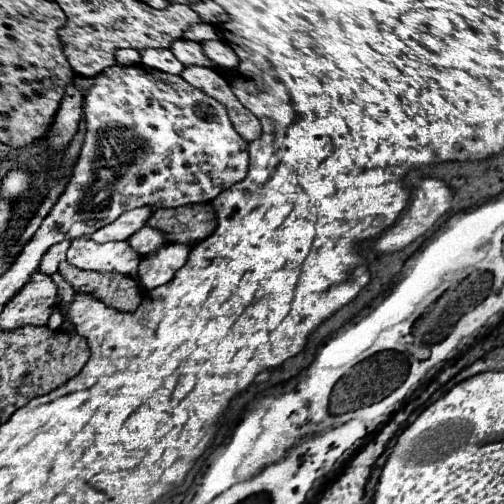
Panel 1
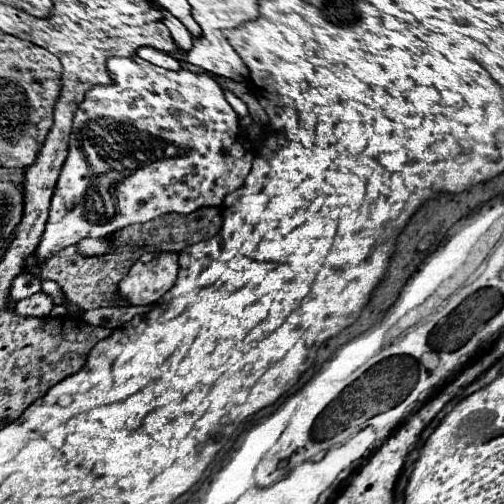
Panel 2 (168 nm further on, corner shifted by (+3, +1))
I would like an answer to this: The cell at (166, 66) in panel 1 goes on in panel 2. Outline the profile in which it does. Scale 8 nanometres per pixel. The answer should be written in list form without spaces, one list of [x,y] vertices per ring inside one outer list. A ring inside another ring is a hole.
[[[139,47],[139,49],[137,49],[137,55],[139,55],[141,59],[145,59],[145,61],[149,61],[149,63],[153,63],[153,65],[157,65],[157,67],[169,69],[169,71],[181,69],[181,65],[179,65],[179,61],[177,61],[175,57],[163,53],[163,51],[157,51],[157,49],[153,49],[153,47]]]

